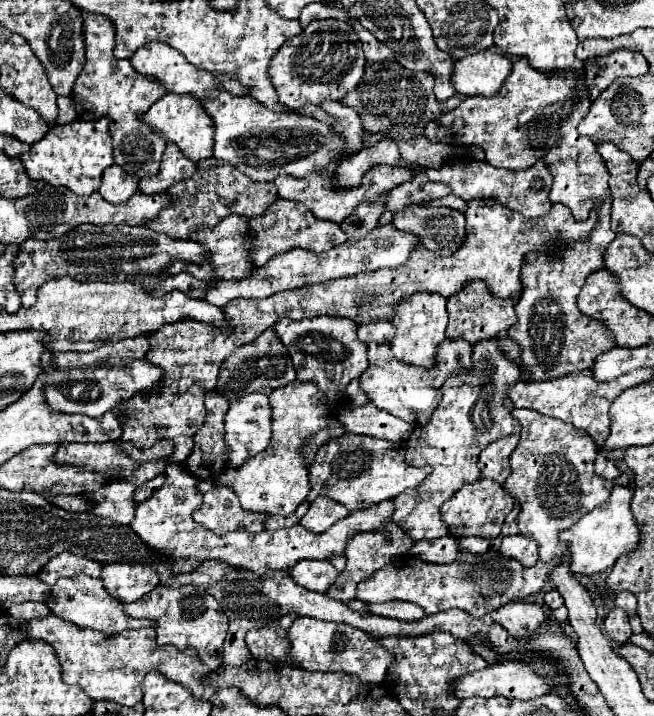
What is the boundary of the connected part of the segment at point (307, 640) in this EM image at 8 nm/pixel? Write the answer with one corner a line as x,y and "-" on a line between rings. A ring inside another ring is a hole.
296,618
288,630
288,638
292,642
292,660
310,672
346,672
358,676
360,682
378,684
384,680
390,664
394,662
394,654
384,650
380,642
348,624

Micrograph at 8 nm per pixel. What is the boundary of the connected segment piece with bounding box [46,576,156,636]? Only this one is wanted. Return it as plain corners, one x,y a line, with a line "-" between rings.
78,576
78,578
62,578
58,580
52,590
50,590
50,600
46,602
50,606
50,610
62,618
62,620
68,620
72,622
74,626
78,628
92,628
92,630
98,630
98,632
104,632
106,636
114,636
114,634
120,634
124,632
126,628
132,630
132,628
144,628
144,626
152,626
156,622
152,620
136,620
136,618
130,618
124,608
122,608
122,602
118,598
110,598
108,590
104,588
102,584
102,578
90,578
90,576

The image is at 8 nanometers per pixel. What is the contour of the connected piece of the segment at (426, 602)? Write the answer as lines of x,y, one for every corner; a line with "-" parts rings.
462,552
458,560
452,564
432,564
412,554
400,556
394,562
386,564
370,578
358,584
358,600
364,602
388,602
388,600
408,600
426,610
426,614
436,614
450,608
466,610
474,616
484,616
498,606
504,606
510,600
526,598
538,592
548,582
550,566
542,566
540,562
532,568
518,566
518,562
504,558
500,552
488,554
470,554

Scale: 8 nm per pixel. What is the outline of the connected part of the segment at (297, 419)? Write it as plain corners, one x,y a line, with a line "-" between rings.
290,382
284,388
278,388
270,394
270,406
274,408
274,426
272,426
272,440
266,450
250,458
240,468
226,468
222,478
214,480
216,484
228,484
234,488
236,496
240,498
242,508
252,512
268,512
288,516
292,514
300,502
306,500
310,492
308,484
308,466
302,454
302,446
308,438
316,432
328,428
330,420
330,402
320,392
314,382

